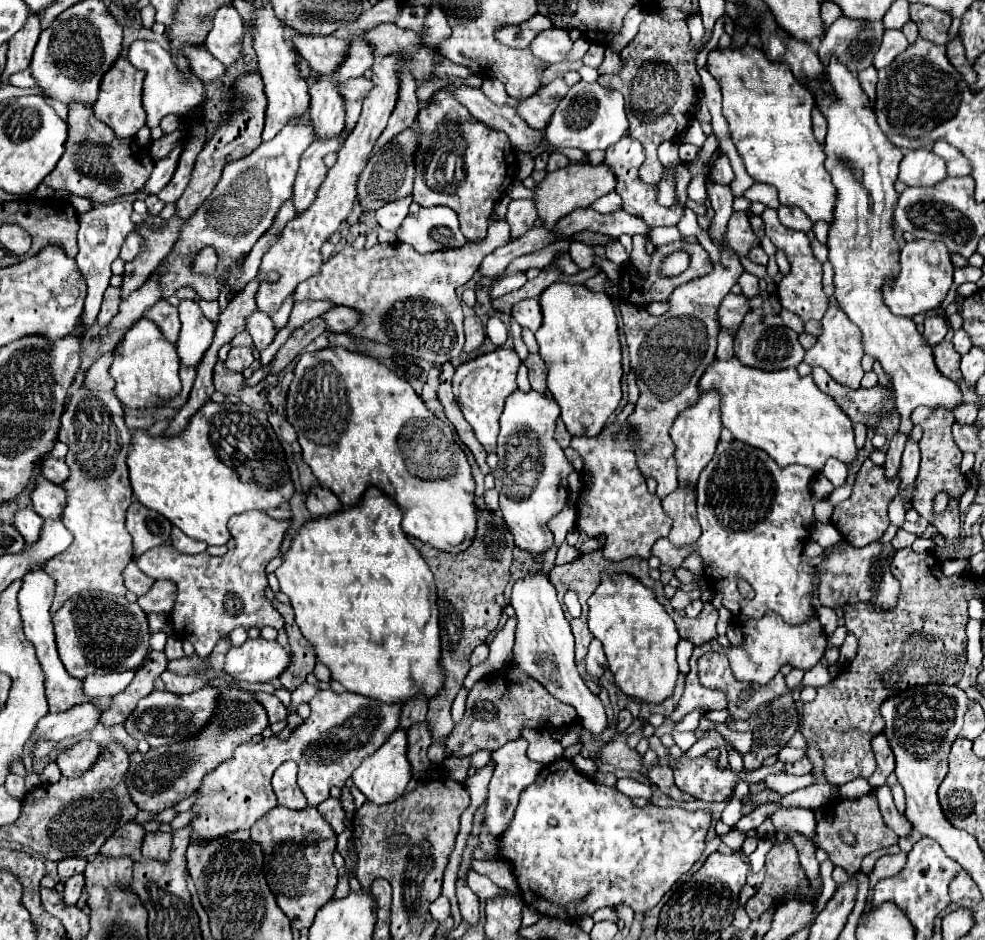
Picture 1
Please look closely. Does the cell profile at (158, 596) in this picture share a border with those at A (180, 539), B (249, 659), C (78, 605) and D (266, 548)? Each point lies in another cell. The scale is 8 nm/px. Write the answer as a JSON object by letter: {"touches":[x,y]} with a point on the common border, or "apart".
{"A":"apart","B":"apart","C":{"touches":[141,608]},"D":{"touches":[174,588]}}

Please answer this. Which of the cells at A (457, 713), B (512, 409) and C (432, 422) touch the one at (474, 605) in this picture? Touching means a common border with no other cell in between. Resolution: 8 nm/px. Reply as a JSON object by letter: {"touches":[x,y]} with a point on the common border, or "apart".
{"A":{"touches":[451,705]},"B":{"touches":[507,527]},"C":{"touches":[445,550]}}

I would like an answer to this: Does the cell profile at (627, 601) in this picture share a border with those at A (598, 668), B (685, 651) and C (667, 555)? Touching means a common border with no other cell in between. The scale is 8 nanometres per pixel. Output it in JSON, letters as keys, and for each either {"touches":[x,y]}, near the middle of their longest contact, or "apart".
{"A":{"touches":[603,651]},"B":{"touches":[676,655]},"C":"apart"}

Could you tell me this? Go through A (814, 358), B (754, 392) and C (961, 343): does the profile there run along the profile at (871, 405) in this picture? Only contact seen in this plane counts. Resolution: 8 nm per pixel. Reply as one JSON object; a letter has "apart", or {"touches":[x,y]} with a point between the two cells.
{"A":{"touches":[834,379]},"B":{"touches":[832,398]},"C":"apart"}

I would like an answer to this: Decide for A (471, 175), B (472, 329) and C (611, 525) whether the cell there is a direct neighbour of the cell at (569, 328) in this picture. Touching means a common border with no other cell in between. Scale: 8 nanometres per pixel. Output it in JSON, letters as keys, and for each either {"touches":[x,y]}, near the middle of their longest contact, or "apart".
{"A":"apart","B":"apart","C":{"touches":[589,436]}}

